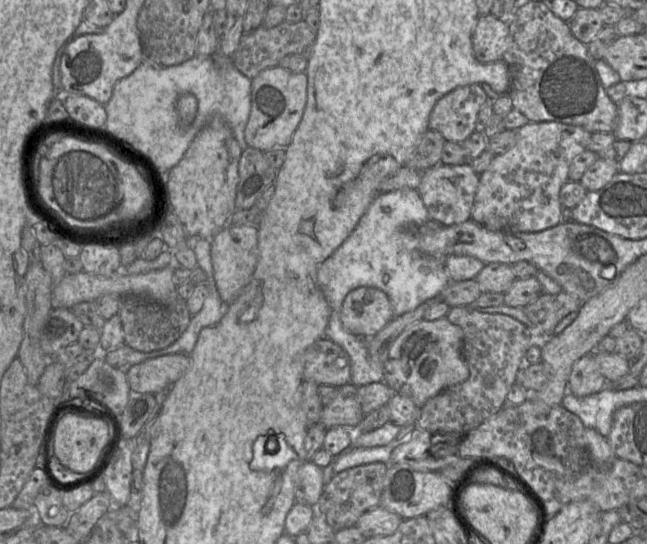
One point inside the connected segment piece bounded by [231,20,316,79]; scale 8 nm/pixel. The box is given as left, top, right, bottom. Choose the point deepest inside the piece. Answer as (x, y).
(265, 47)

